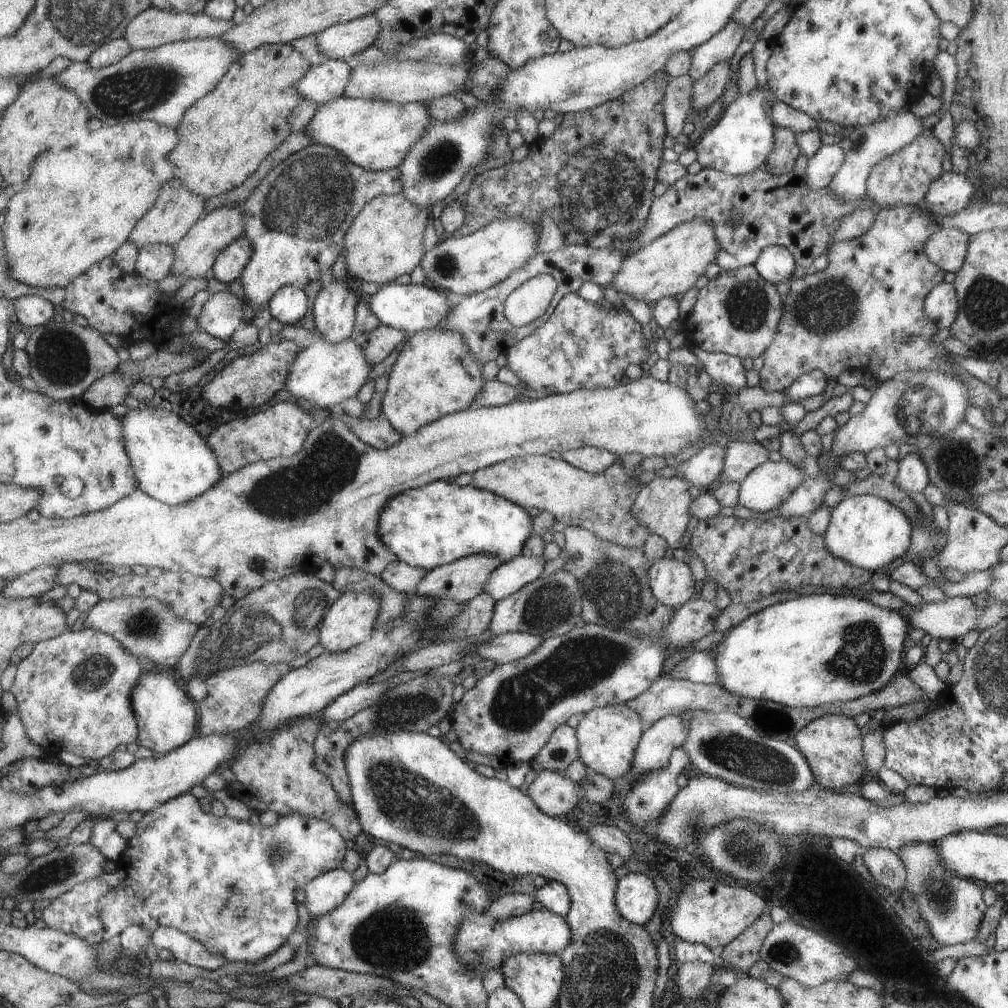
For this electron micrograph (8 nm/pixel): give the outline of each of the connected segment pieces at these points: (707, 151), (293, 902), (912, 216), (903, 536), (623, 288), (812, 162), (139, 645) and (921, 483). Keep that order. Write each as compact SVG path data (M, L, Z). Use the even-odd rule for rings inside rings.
M767 86L738 95L728 106L723 106L717 122L705 130L695 144L696 160L701 168L711 168L723 174L737 176L762 168L775 142L775 124L769 114L769 100L775 100Z
M189 791L179 794L175 798L169 798L161 806L151 812L143 813L141 820L135 823L136 829L133 836L125 842L125 852L121 859L118 859L117 867L113 873L105 873L101 878L87 880L77 884L73 890L51 901L49 908L42 910L43 920L53 930L77 934L79 938L84 938L91 944L103 943L110 938L121 934L129 925L143 926L147 930L155 930L160 927L169 927L179 932L188 934L193 940L199 941L211 954L221 954L226 961L244 961L249 963L261 961L265 956L274 953L279 946L283 945L287 936L301 926L301 906L297 906L297 890L317 878L320 874L327 873L328 870L336 869L343 860L345 854L344 837L333 827L331 823L319 818L305 818L303 814L289 814L289 816L279 816L279 822L275 826L261 826L261 824L249 824L247 821L239 821L227 817L226 815L216 817L210 812L203 812L199 806L197 798L193 797Z
M907 205L876 210L874 216L875 220L869 230L865 230L865 234L847 242L833 242L833 246L829 246L829 250L826 250L828 264L823 270L806 274L802 278L793 278L789 282L784 316L780 318L780 326L772 344L761 353L763 364L758 371L759 381L756 386L765 392L782 391L788 389L801 374L811 370L820 370L827 379L836 380L843 370L867 368L879 382L887 381L901 371L949 370L965 382L968 405L981 410L988 408L990 412L995 409L998 418L1001 418L1003 401L995 389L973 378L963 368L951 364L951 355L945 351L941 342L933 346L933 334L938 328L925 316L924 298L943 281L945 272L936 263L929 262L924 244L941 229L940 226L931 222L927 216L921 216L915 207Z
M855 495L842 498L838 504L831 508L831 520L828 529L822 534L828 550L837 558L844 559L845 562L853 566L865 568L867 570L885 570L895 558L905 554L909 548L909 534L913 532L913 524L909 528L909 520L904 511L885 499L877 498L873 495Z
M693 218L676 224L641 250L629 254L610 285L619 294L627 294L633 300L641 300L652 306L660 298L687 292L705 272L705 268L716 262L719 250L720 243L717 242L713 224L705 222L703 218Z
M834 143L829 145L821 145L819 150L808 158L808 186L813 190L826 187L833 177L835 172L841 168L845 162L845 154L841 144Z
M132 596L101 599L101 602L88 612L84 626L113 635L113 638L117 638L125 646L125 650L131 651L136 657L143 656L153 665L171 666L172 669L199 627L179 618L167 604L156 598Z
M905 451L898 461L897 476L895 483L905 492L921 492L927 486L928 474L925 464L921 462L919 454Z

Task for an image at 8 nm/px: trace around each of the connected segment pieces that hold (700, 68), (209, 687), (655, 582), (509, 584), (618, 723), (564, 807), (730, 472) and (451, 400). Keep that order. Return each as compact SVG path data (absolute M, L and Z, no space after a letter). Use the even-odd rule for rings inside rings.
M729 20L719 33L713 34L707 42L703 42L696 49L693 49L688 75L695 81L701 79L701 76L715 63L728 62L739 42L745 36L745 29L745 27L739 26L737 22Z
M253 661L209 674L203 680L206 696L197 704L200 714L200 720L197 722L199 735L209 736L209 734L231 734L231 732L245 731L260 716L265 697L268 696L276 682L289 672L289 669L287 663L265 664L261 661Z
M661 557L648 570L648 585L657 602L673 609L684 605L695 592L695 582L682 561Z
M517 555L498 567L484 586L484 593L495 602L513 594L528 582L535 580L543 571L546 561L543 556Z
M622 704L605 705L584 713L574 728L577 739L578 760L593 772L602 774L611 780L623 778L631 770L631 758L637 742L640 742L642 720L637 711Z
M541 770L528 784L527 795L540 811L553 817L573 814L573 807L580 800L580 783L553 770Z
M735 439L725 449L723 468L719 472L717 483L740 483L753 468L767 462L769 451L761 444L754 442L740 442Z
M439 325L410 334L388 373L386 389L380 400L381 416L392 423L393 430L399 431L402 436L409 436L438 418L471 408L477 393L484 386L479 378L479 361L468 349L464 335L457 330L447 330Z

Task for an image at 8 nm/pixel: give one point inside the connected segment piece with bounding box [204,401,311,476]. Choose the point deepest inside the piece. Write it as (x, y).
(279, 431)

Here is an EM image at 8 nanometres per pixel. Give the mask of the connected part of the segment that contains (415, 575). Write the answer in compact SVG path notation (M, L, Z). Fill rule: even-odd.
M402 560L388 562L387 568L378 575L391 590L400 593L411 593L415 584L427 574L427 570L421 567L409 566Z

